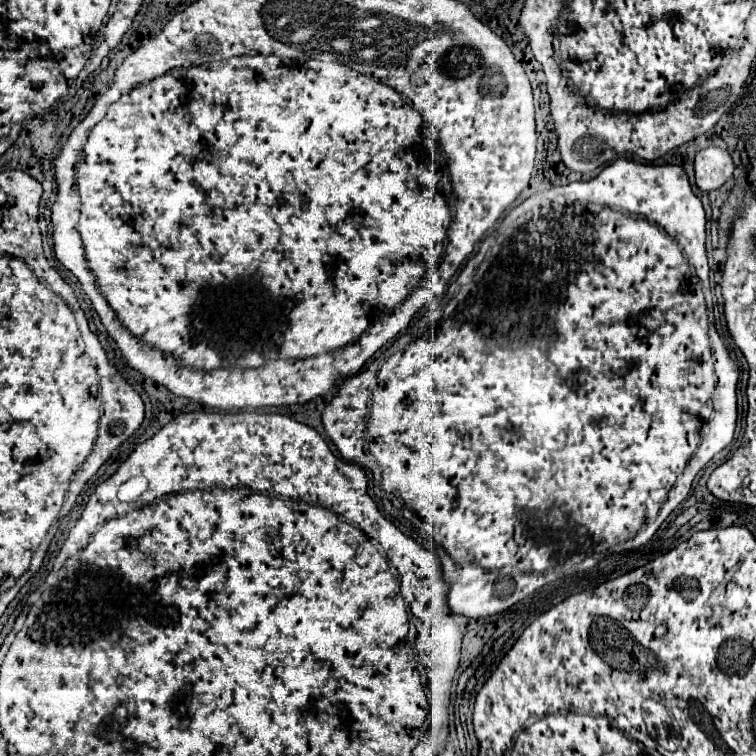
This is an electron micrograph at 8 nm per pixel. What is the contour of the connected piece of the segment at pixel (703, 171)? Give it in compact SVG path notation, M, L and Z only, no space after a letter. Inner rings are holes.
M704 148L694 158L696 186L702 192L718 190L728 178L732 178L734 164L726 150L722 148Z

